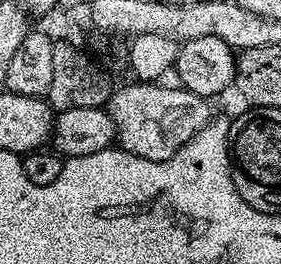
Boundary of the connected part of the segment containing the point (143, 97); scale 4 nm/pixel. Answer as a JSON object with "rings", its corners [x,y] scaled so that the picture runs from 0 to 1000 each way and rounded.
{"rings":[[[466,314],[409,341],[377,402],[413,485],[423,561],[537,610],[605,602],[719,481],[758,455],[762,424],[737,379],[651,330],[594,337],[584,314]]]}

